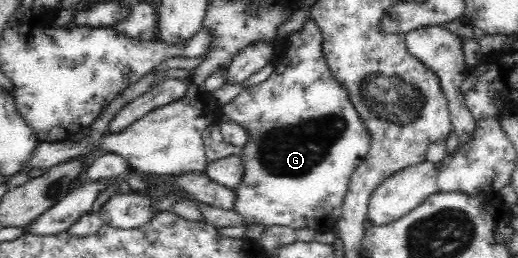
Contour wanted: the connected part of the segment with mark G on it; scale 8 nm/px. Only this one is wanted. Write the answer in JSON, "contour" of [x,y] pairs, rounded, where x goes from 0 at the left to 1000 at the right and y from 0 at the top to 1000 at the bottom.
{"contour":[[[600,62],[587,78],[585,105],[579,116],[560,128],[552,147],[556,151],[552,198],[548,198],[548,213],[535,221],[535,244],[519,298],[494,329],[467,345],[452,384],[429,407],[432,461],[465,484],[481,523],[479,554],[469,570],[463,601],[473,671],[454,736],[458,748],[454,814],[456,826],[461,826],[479,864],[510,872],[514,884],[521,876],[556,876],[571,891],[591,888],[591,880],[595,880],[595,888],[606,888],[612,903],[637,903],[645,895],[647,876],[656,857],[662,822],[660,791],[680,671],[683,671],[687,647],[705,624],[703,609],[707,609],[710,585],[714,585],[714,519],[699,457],[691,446],[683,403],[676,391],[672,357],[664,345],[664,333],[643,298],[627,225],[622,217],[622,132],[618,109],[610,97],[610,85]]]}

